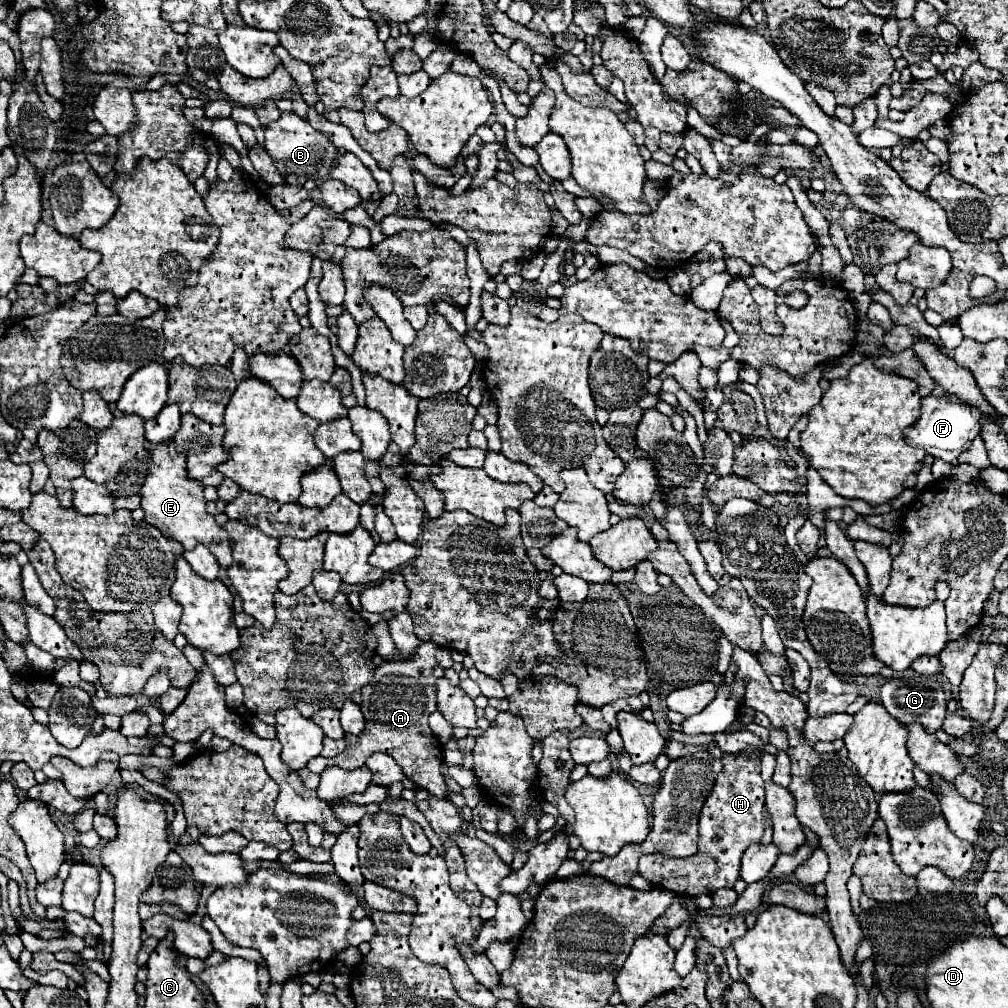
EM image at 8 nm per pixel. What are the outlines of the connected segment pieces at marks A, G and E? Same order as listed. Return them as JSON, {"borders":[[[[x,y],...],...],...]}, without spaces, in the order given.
{"borders":[[[[422,642],[414,656],[402,660],[392,658],[382,662],[372,676],[372,682],[362,690],[362,714],[366,726],[358,736],[346,736],[346,750],[334,758],[316,756],[308,762],[310,772],[324,772],[328,766],[338,766],[354,770],[364,766],[364,762],[374,752],[384,752],[392,756],[402,772],[420,788],[428,790],[436,798],[446,798],[446,782],[442,778],[442,744],[428,728],[428,716],[436,710],[436,682],[444,676],[444,668],[436,662],[438,646],[434,642]]],[[[912,676],[912,678],[894,678],[894,680],[888,680],[882,686],[880,698],[882,698],[884,708],[896,720],[900,720],[904,724],[920,722],[924,726],[924,730],[930,732],[930,734],[934,734],[936,730],[940,730],[940,726],[942,726],[942,722],[946,718],[946,696],[944,696],[944,690],[930,676]]],[[[146,442],[146,450],[150,454],[150,466],[146,480],[140,488],[140,506],[146,512],[144,522],[156,526],[166,538],[172,538],[182,544],[184,550],[192,550],[198,544],[204,544],[212,550],[212,554],[218,558],[220,566],[226,568],[232,562],[232,548],[228,534],[216,524],[214,516],[206,512],[206,500],[202,496],[202,482],[198,480],[188,480],[186,476],[186,464],[184,456],[174,450],[172,444],[160,444],[152,446]]]]}

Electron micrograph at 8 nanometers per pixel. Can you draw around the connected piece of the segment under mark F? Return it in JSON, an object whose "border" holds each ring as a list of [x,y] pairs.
{"border":[[[930,394],[930,396],[922,398],[920,420],[916,422],[916,426],[910,426],[908,430],[904,430],[904,438],[910,446],[924,448],[926,454],[930,454],[932,458],[942,458],[952,464],[958,460],[958,456],[962,452],[970,450],[972,440],[980,432],[980,420],[982,420],[982,412],[978,408],[972,408],[970,404],[962,402],[960,398],[950,396],[950,394],[942,394],[942,396]]]}

